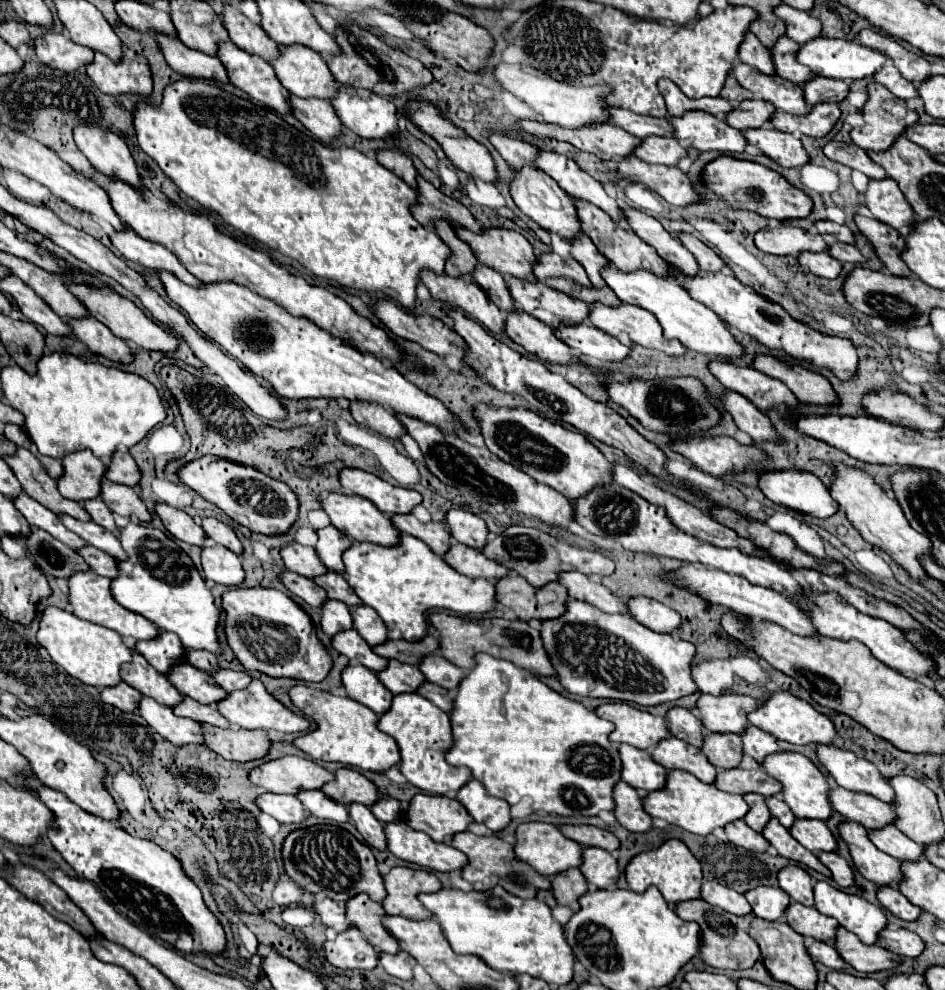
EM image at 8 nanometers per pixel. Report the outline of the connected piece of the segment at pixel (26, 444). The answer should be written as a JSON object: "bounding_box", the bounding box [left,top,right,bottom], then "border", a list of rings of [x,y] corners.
{"bounding_box":[5,424,39,456],"border":[[[7,424],[7,426],[5,426],[5,438],[11,440],[13,444],[17,444],[19,448],[27,448],[27,450],[33,452],[35,456],[39,456],[39,454],[35,452],[35,444],[31,444],[31,438],[27,436],[27,432],[25,432],[23,428],[19,428],[19,426],[15,426],[15,424]]]}

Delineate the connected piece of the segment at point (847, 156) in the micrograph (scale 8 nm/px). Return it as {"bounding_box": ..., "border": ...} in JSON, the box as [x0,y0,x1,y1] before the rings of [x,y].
{"bounding_box":[823,140,887,180],"border":[[[831,140],[831,142],[825,144],[823,152],[825,152],[825,156],[829,160],[835,160],[839,164],[845,164],[845,166],[849,166],[853,170],[859,170],[859,172],[867,174],[869,180],[883,180],[883,178],[887,178],[887,172],[879,164],[875,164],[867,156],[865,150],[861,150],[855,144],[843,144],[843,142]]]}

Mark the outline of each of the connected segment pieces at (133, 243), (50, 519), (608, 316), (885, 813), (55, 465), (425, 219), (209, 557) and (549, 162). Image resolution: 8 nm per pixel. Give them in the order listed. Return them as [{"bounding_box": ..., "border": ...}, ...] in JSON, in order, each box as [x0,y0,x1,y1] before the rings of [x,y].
[{"bounding_box":[109,226,201,284],"border":[[[129,226],[123,230],[115,230],[109,234],[111,244],[131,262],[137,262],[149,270],[155,268],[167,268],[169,272],[175,272],[185,284],[201,284],[191,272],[185,270],[185,266],[169,252],[163,244],[151,242],[147,238],[141,238],[137,232],[133,232]]]},{"bounding_box":[13,492,89,550],"border":[[[23,492],[23,496],[19,496],[19,500],[13,500],[13,504],[15,504],[17,510],[27,518],[27,522],[29,522],[31,526],[49,532],[53,538],[61,540],[61,542],[67,544],[69,548],[81,550],[81,548],[89,546],[83,538],[79,538],[79,536],[75,536],[71,530],[67,530],[57,514],[53,514],[51,510],[47,510],[45,506],[41,506],[41,504],[35,502],[33,498],[29,498],[25,492]]]},{"bounding_box":[589,302,685,356],"border":[[[597,302],[589,306],[589,322],[615,338],[627,338],[635,344],[661,350],[669,356],[681,356],[685,352],[685,346],[679,344],[679,340],[665,338],[659,320],[639,306],[619,304],[613,308]]]},{"bounding_box":[829,786,897,830],"border":[[[833,786],[829,792],[833,808],[845,816],[847,820],[863,824],[867,830],[879,830],[897,820],[895,810],[873,796],[863,796],[857,792],[847,792],[843,788]]]},{"bounding_box":[41,456,63,480],"border":[[[43,456],[41,462],[45,464],[45,468],[47,468],[47,472],[49,472],[51,478],[57,480],[57,478],[63,476],[63,464],[61,464],[61,460],[55,460],[55,458],[47,458],[47,460],[45,460],[45,456]]]},{"bounding_box":[411,174,481,232],"border":[[[417,174],[417,202],[411,206],[411,214],[423,226],[433,224],[435,220],[455,220],[473,232],[481,230],[477,220],[461,202],[445,196],[421,174]]]},{"bounding_box":[203,546,245,586],"border":[[[223,546],[203,548],[203,570],[207,580],[225,586],[239,586],[245,580],[245,570],[241,566],[241,558]]]},{"bounding_box":[535,150,625,226],"border":[[[539,150],[537,158],[535,158],[535,166],[539,170],[543,170],[545,174],[549,174],[571,198],[587,200],[587,202],[595,204],[597,208],[607,212],[617,224],[625,226],[621,208],[617,206],[617,202],[613,198],[609,198],[605,194],[603,186],[595,178],[591,178],[587,172],[583,172],[571,158],[555,154],[555,152]]]}]

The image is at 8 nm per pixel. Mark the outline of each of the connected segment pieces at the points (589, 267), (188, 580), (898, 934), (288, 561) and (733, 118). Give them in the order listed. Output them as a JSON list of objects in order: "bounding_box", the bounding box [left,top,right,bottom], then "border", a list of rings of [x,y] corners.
[{"bounding_box":[571,234,609,286],"border":[[[577,234],[571,240],[571,256],[583,264],[591,284],[603,286],[603,280],[599,280],[599,268],[603,268],[603,264],[609,264],[609,260],[603,254],[599,254],[595,244],[585,234]]]},{"bounding_box":[111,522,221,654],"border":[[[133,522],[127,528],[121,528],[119,540],[129,554],[129,560],[119,562],[119,580],[113,580],[111,584],[115,600],[127,610],[145,616],[161,630],[175,632],[185,648],[221,654],[217,640],[219,608],[215,606],[215,598],[205,586],[205,580],[177,542],[157,528]]]},{"bounding_box":[879,928,925,958],"border":[[[885,928],[883,936],[879,938],[879,942],[889,952],[895,952],[895,954],[907,956],[907,958],[917,958],[925,948],[923,940],[915,932],[909,932],[905,928],[901,928],[901,930]]]},{"bounding_box":[281,542,327,578],"border":[[[297,542],[283,548],[281,558],[283,558],[287,570],[291,570],[295,574],[301,574],[305,578],[317,578],[317,576],[323,576],[327,572],[327,568],[319,560],[317,552],[309,546],[301,546]]]},{"bounding_box":[727,100,775,130],"border":[[[745,100],[735,108],[735,112],[731,112],[731,116],[727,116],[727,124],[737,130],[761,128],[771,120],[773,114],[775,114],[773,104],[765,100]]]}]

